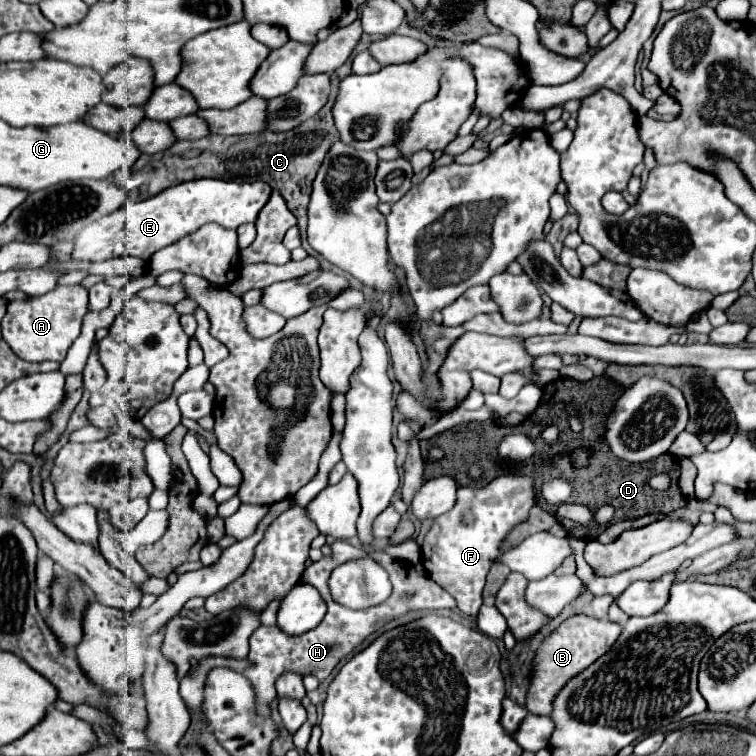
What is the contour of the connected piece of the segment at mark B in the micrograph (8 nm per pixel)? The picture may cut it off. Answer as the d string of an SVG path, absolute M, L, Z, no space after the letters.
M575 615L563 621L559 629L553 631L537 651L533 665L533 681L527 695L527 711L533 715L549 715L553 711L553 701L557 697L555 693L559 693L569 679L579 675L601 655L605 655L617 641L621 631L623 627L619 623L613 623L609 619L595 619L589 615Z

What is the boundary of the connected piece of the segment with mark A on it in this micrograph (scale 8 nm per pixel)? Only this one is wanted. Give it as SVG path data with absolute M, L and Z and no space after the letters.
M59 285L53 291L27 297L21 301L9 301L7 313L3 317L3 339L13 349L13 353L25 361L63 361L71 343L81 333L83 315L89 311L87 289L77 285Z

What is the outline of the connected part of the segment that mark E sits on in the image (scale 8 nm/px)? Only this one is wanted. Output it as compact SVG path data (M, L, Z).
M195 179L179 183L151 199L125 205L119 211L87 225L75 239L73 259L105 261L129 255L147 261L155 251L179 241L205 223L219 223L225 229L237 229L243 223L253 223L263 205L269 201L269 195L271 187L263 181L235 183L223 179Z

